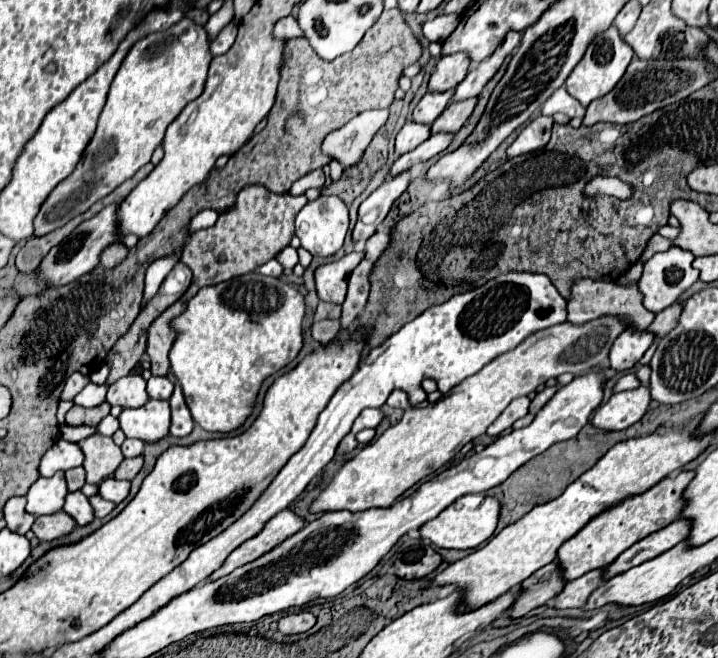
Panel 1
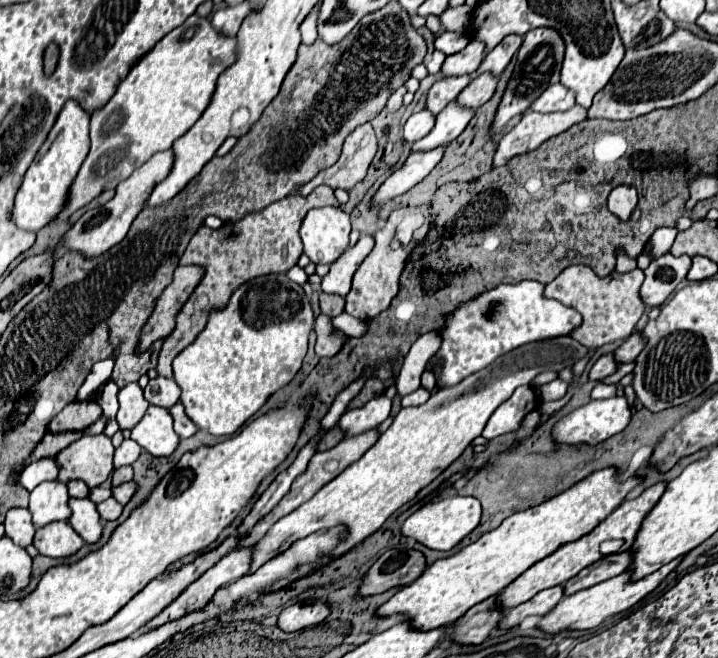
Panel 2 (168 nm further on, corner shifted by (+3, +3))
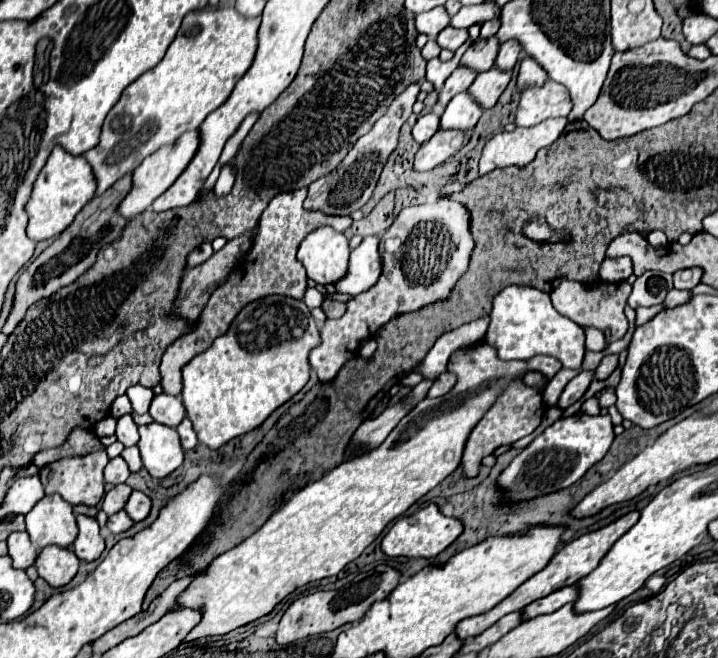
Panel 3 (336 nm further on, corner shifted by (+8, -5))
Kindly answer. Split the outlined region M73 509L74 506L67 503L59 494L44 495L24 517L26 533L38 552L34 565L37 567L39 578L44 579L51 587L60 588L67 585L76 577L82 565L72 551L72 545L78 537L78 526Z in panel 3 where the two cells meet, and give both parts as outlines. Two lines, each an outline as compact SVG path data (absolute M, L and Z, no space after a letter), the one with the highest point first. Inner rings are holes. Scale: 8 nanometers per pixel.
M59 494L44 495L25 515L26 533L37 552L48 546L72 548L78 537L73 509Z
M48 546L38 552L34 565L40 579L44 579L51 587L60 588L76 577L82 564L72 548Z

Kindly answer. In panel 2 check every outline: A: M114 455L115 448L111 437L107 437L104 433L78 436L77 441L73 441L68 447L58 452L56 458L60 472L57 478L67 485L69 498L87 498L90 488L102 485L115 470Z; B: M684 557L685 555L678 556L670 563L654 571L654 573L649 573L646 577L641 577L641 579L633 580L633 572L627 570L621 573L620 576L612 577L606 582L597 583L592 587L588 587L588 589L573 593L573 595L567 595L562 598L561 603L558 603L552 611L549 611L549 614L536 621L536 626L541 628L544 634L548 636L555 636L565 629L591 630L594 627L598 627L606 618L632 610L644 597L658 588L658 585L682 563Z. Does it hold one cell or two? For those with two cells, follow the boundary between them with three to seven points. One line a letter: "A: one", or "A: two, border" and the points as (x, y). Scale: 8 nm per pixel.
A: two, border (65, 484), (70, 479), (80, 479), (89, 488)
B: one

